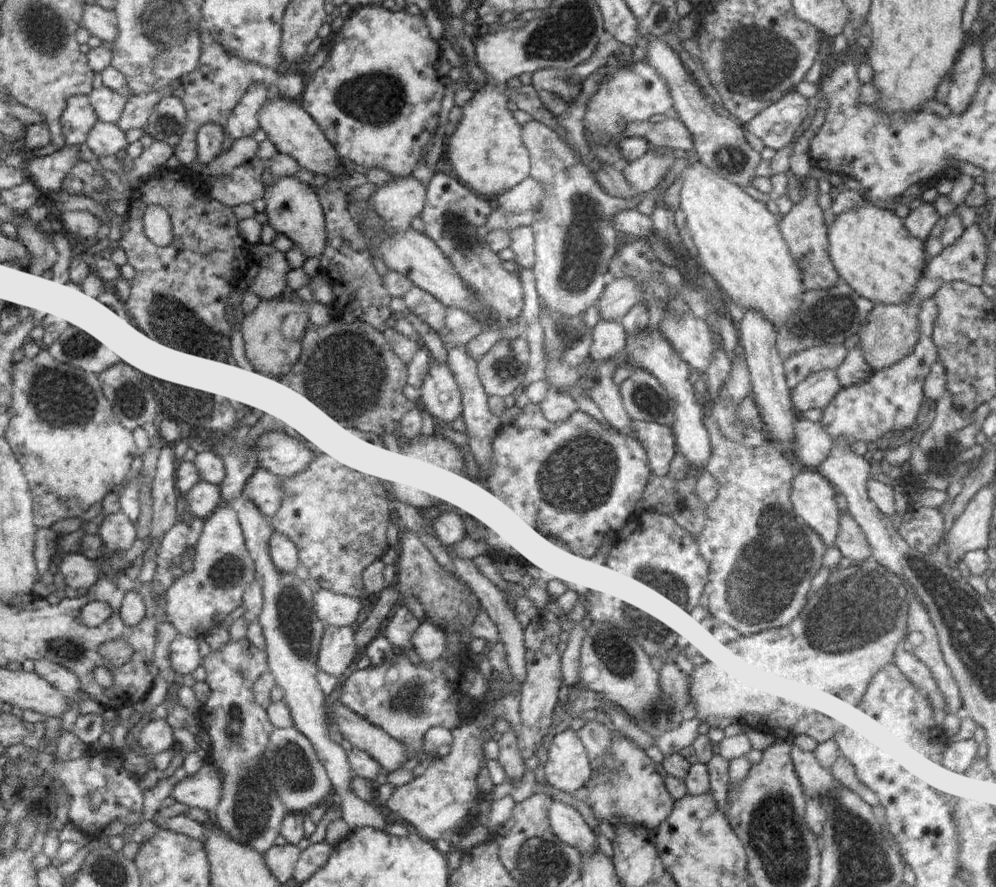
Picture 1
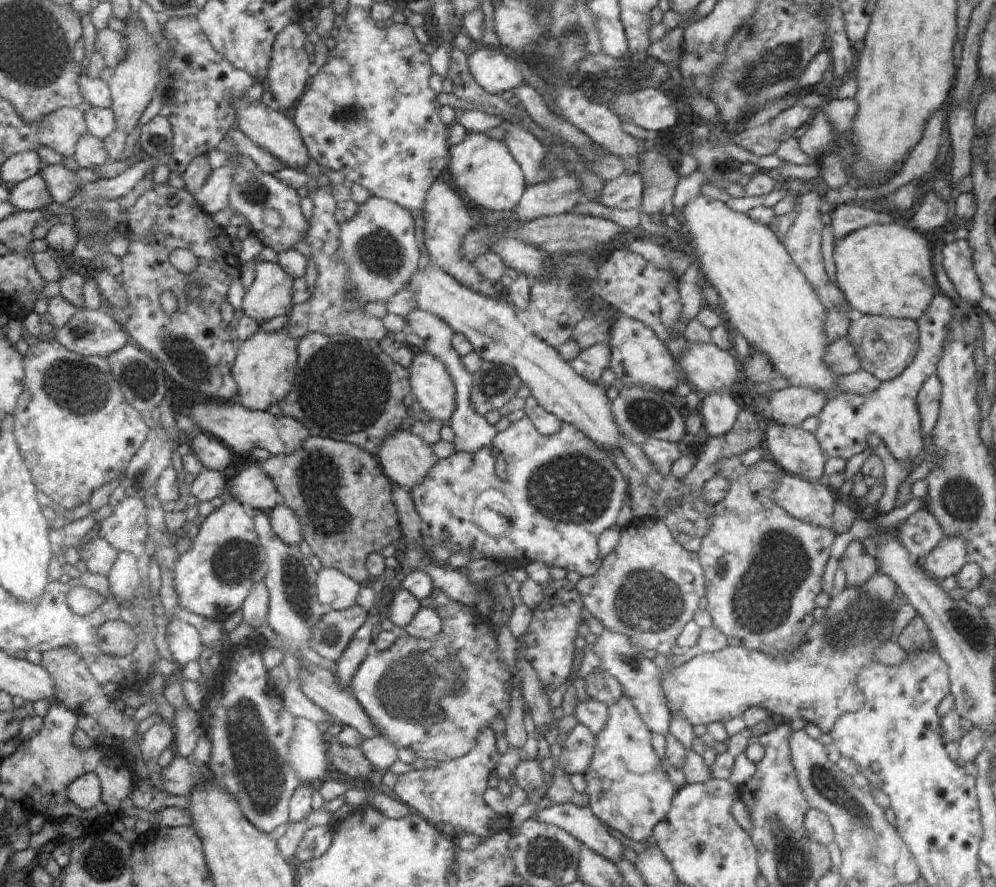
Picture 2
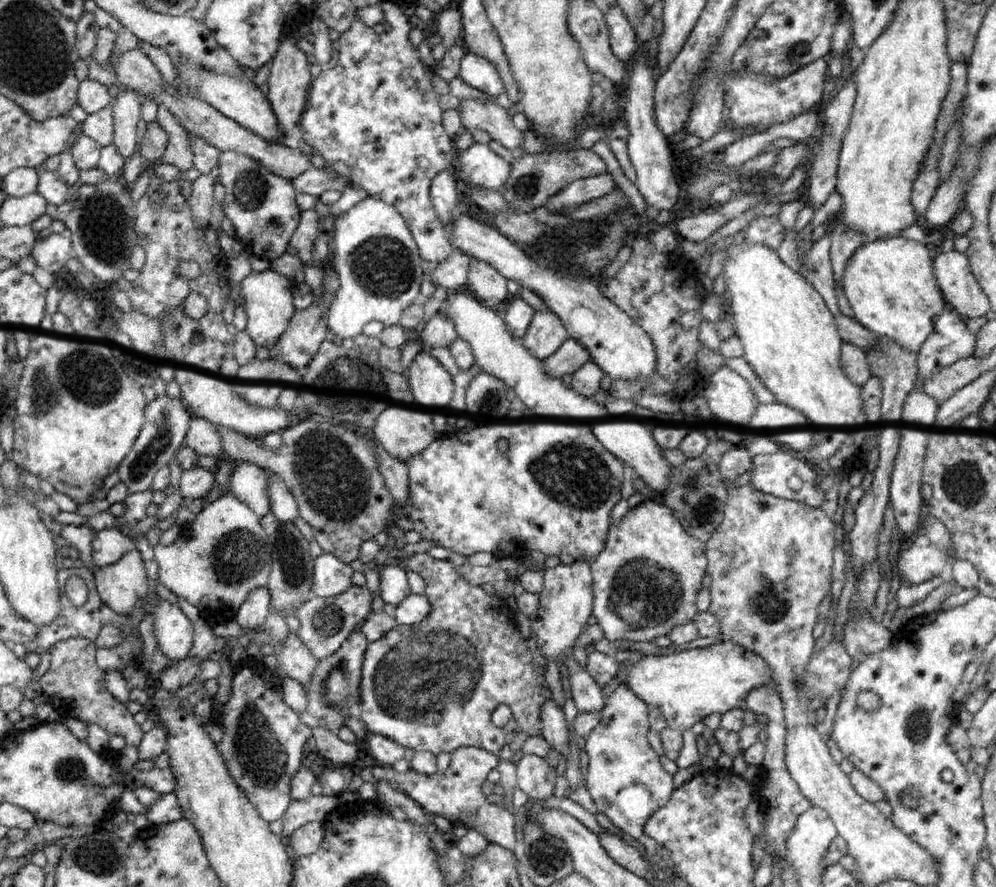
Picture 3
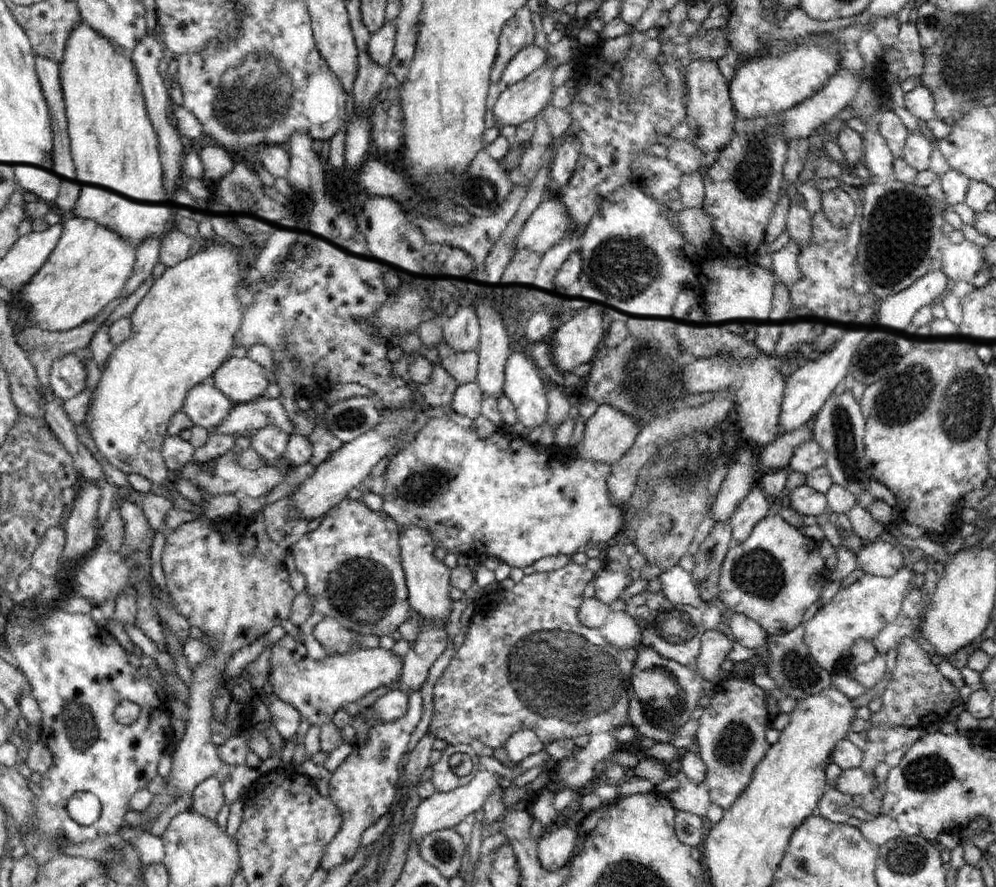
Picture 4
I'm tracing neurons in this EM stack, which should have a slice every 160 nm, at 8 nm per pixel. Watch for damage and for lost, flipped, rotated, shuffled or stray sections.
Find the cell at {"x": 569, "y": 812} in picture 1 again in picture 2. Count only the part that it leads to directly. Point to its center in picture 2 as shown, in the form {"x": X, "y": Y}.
{"x": 582, "y": 824}

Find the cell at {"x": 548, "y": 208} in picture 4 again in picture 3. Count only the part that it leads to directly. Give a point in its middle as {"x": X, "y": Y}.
{"x": 615, "y": 342}

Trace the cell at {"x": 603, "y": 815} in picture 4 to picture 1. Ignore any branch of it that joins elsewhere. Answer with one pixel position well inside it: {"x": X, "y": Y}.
{"x": 402, "y": 881}

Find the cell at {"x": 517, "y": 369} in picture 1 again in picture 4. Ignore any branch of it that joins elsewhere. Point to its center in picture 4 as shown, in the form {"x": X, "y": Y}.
{"x": 521, "y": 385}

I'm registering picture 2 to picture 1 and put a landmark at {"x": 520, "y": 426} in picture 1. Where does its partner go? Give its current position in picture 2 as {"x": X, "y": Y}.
{"x": 513, "y": 439}

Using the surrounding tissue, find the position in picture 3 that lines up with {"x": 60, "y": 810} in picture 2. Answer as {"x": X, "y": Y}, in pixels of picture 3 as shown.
{"x": 60, "y": 808}

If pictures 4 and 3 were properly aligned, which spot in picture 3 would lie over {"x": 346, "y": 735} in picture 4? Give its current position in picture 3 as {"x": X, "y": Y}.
{"x": 651, "y": 740}

